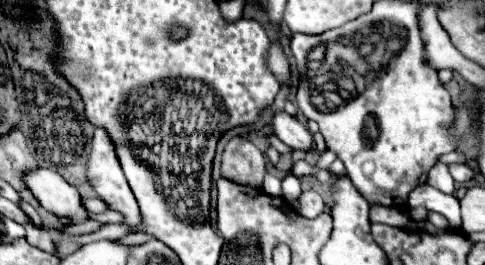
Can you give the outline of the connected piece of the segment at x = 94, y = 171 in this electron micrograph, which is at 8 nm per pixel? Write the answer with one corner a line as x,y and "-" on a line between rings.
96,128
92,152
88,160
88,182
96,194
112,208
126,216
126,224
136,226
140,222
138,202
128,186
124,170
120,166
116,148
106,128

